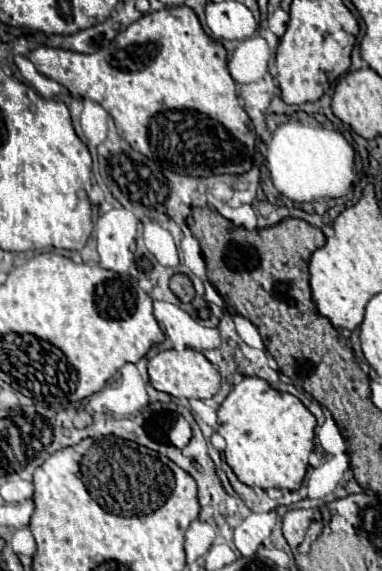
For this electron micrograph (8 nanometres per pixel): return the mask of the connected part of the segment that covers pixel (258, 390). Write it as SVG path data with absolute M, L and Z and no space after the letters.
M244 376L244 380L236 384L232 392L226 396L226 400L220 404L216 432L222 434L222 438L226 440L224 458L240 482L252 488L258 486L298 490L308 470L308 456L314 450L314 428L316 428L314 414L296 396L272 388L266 380L258 376Z

